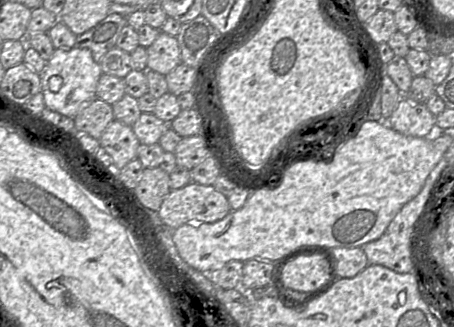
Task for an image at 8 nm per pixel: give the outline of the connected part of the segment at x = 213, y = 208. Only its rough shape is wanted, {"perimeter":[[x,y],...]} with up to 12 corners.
{"perimeter":[[191,181],[171,190],[158,215],[177,229],[213,223],[230,212],[213,185]]}

